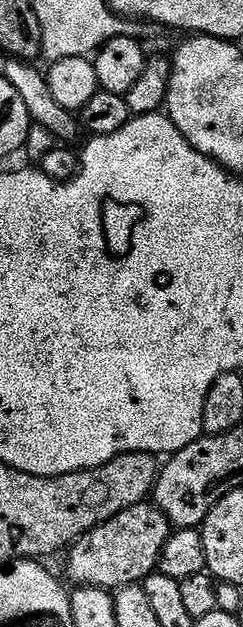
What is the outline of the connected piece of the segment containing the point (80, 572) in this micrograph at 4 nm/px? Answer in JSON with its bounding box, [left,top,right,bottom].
[67,506,172,590]

